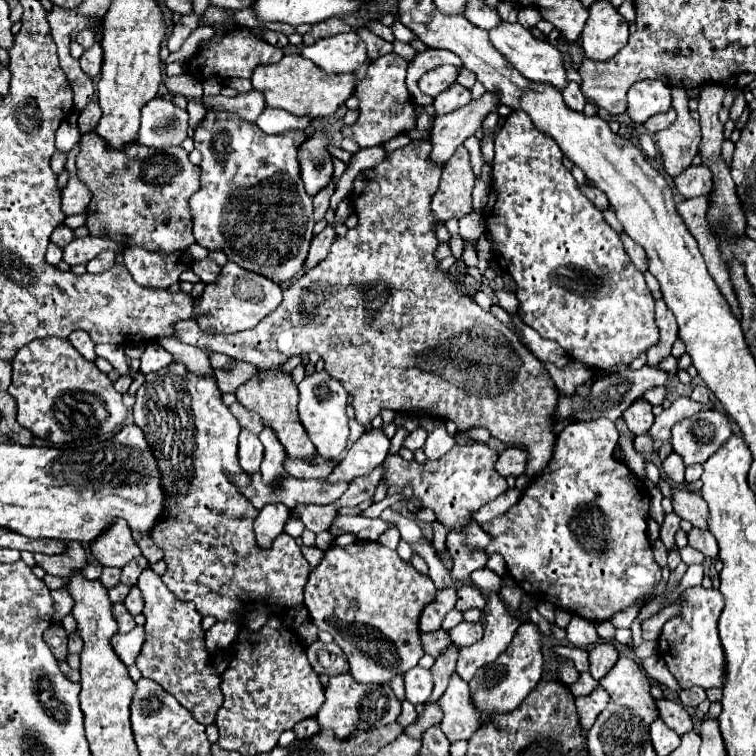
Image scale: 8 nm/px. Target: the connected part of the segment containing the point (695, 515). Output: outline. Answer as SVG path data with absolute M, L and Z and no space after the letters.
M673 488L671 502L673 502L673 512L679 518L691 522L697 528L707 528L705 522L707 522L707 514L709 512L707 512L705 500L699 494L689 492L685 488Z

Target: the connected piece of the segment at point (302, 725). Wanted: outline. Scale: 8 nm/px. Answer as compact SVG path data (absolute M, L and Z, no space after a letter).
M305 718L305 720L301 720L301 722L295 724L293 732L297 734L299 740L301 740L301 738L311 738L313 734L319 732L319 724L317 724L315 718Z

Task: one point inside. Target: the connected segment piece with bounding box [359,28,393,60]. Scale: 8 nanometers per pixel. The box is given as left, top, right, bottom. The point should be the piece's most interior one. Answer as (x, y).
(376, 46)

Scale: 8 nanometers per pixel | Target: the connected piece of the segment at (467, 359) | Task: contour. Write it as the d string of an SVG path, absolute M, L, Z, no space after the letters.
M413 140L409 146L389 152L385 156L385 160L381 164L377 164L375 168L369 168L365 172L359 172L353 184L353 192L349 196L349 200L353 202L353 212L357 216L357 226L347 230L345 236L337 236L335 242L331 244L331 250L327 254L327 258L323 262L319 262L319 266L315 266L313 270L305 272L295 284L291 284L285 292L283 292L283 300L277 306L275 312L271 312L267 318L263 318L255 328L245 330L245 332L237 332L237 334L207 334L203 332L195 320L189 322L179 322L177 324L177 336L185 342L185 344L193 344L201 350L211 350L211 352L223 352L231 358L237 360L245 360L257 368L273 368L273 366L281 366L285 364L293 354L301 354L301 350L315 350L319 352L319 356L325 360L325 370L337 378L343 388L353 396L353 408L355 408L355 420L363 426L371 426L371 420L385 408L393 410L393 412L401 412L401 414L415 414L415 416L429 416L429 418L439 418L439 420L453 420L457 424L457 432L465 432L471 428L487 428L489 434L501 442L517 442L525 448L527 452L527 468L525 468L525 476L533 478L533 474L539 474L545 466L545 462L551 456L553 450L553 442L555 442L555 434L551 432L553 426L553 410L557 406L557 388L549 376L549 372L545 370L545 366L519 342L519 338L505 328L493 314L481 310L473 298L473 294L463 292L461 286L449 278L449 276L441 276L439 274L439 262L435 260L433 252L439 244L437 236L435 236L435 226L443 224L441 220L437 220L431 212L431 198L437 192L439 186L439 178L441 178L441 170L443 164L433 164L429 162L429 154L431 154L431 142L429 140Z

